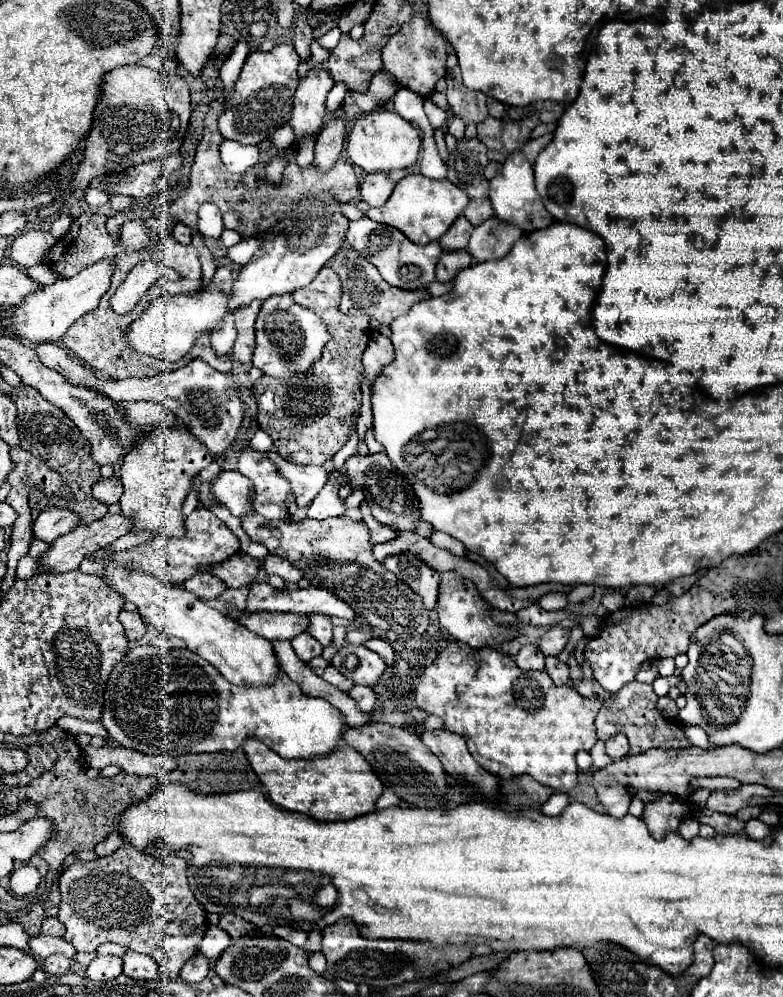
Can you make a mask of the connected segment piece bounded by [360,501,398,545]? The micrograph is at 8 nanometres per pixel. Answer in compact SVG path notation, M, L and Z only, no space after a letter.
M364 501L362 505L360 505L360 511L362 511L362 521L366 523L366 527L370 529L370 541L376 545L376 543L388 543L388 541L394 541L396 537L398 537L398 533L396 531L392 531L392 529L388 529L386 525L382 525L382 523L378 523L372 515L370 515L370 509L368 509L368 503Z

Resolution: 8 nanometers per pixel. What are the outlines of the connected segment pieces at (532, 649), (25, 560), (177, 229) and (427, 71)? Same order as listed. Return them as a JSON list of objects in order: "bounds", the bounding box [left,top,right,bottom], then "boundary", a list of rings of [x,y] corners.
[{"bounds":[516,643,544,669],"boundary":[[[528,643],[520,649],[518,657],[516,657],[516,665],[520,665],[520,669],[544,669],[544,653],[540,653],[540,649],[536,649],[536,645]]]},{"bounds":[16,555,42,579],"boundary":[[[26,555],[26,557],[22,557],[22,559],[18,561],[16,577],[18,577],[18,579],[26,579],[26,577],[32,577],[32,575],[36,575],[36,573],[40,573],[40,571],[42,571],[42,567],[38,565],[38,561],[36,561],[34,557]]]},{"bounds":[172,221,192,245],"boundary":[[[178,221],[178,223],[172,227],[172,237],[174,237],[178,243],[188,245],[188,243],[190,243],[190,239],[192,239],[190,227],[186,227],[184,223],[180,223],[180,221]]]},{"bounds":[382,13,448,97],"boundary":[[[414,13],[412,19],[400,25],[398,33],[394,33],[382,49],[384,71],[394,77],[400,87],[406,87],[422,97],[430,95],[436,87],[436,81],[446,75],[446,57],[448,57],[448,39],[432,25],[428,15]]]}]

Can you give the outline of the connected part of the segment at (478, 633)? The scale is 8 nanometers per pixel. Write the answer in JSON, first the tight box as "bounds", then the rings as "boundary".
{"bounds":[436,571,516,649],"boundary":[[[454,571],[442,573],[440,581],[440,595],[438,595],[438,607],[436,607],[440,625],[458,641],[470,645],[472,649],[480,649],[484,645],[496,645],[504,639],[510,639],[516,635],[516,631],[510,631],[508,627],[496,625],[496,635],[494,635],[494,621],[488,615],[488,603],[482,601],[480,595],[476,595],[476,587],[472,581],[462,579]]]}

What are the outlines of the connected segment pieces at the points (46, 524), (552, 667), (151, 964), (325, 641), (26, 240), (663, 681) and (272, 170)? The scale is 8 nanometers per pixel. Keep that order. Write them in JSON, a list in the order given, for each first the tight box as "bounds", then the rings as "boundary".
[{"bounds":[32,507,80,543],"boundary":[[[48,507],[40,511],[32,529],[38,539],[42,539],[44,543],[52,543],[56,537],[70,533],[78,525],[80,525],[80,519],[74,511],[62,509],[62,507]]]},{"bounds":[546,657,572,685],"boundary":[[[546,657],[546,671],[552,677],[554,685],[572,685],[570,667],[562,663],[558,657]]]},{"bounds":[122,951,158,979],"boundary":[[[128,951],[122,957],[122,961],[124,961],[124,975],[132,979],[156,979],[158,977],[158,965],[148,955]]]},{"bounds":[308,615,332,647],"boundary":[[[312,615],[310,617],[310,627],[308,627],[308,633],[312,635],[312,637],[316,637],[324,647],[328,647],[330,645],[330,641],[332,641],[332,623],[330,623],[330,619],[328,617],[324,617],[324,615]]]},{"bounds":[8,229,56,267],"boundary":[[[30,229],[30,231],[22,231],[20,235],[16,235],[8,247],[10,259],[16,265],[24,265],[24,267],[34,267],[44,263],[48,249],[52,249],[52,245],[56,245],[56,237],[48,231],[38,231],[38,229]]]},{"bounds":[652,677,678,697],"boundary":[[[658,677],[654,683],[652,683],[652,687],[654,687],[654,693],[658,695],[658,697],[664,697],[666,693],[668,693],[668,689],[670,687],[674,687],[674,685],[678,685],[678,677]]]},{"bounds":[264,159,286,183],"boundary":[[[272,159],[268,165],[266,165],[266,171],[264,171],[264,175],[268,177],[268,181],[272,181],[272,183],[280,183],[280,179],[282,179],[282,171],[284,171],[284,167],[286,167],[286,161],[282,161],[282,159]]]}]

